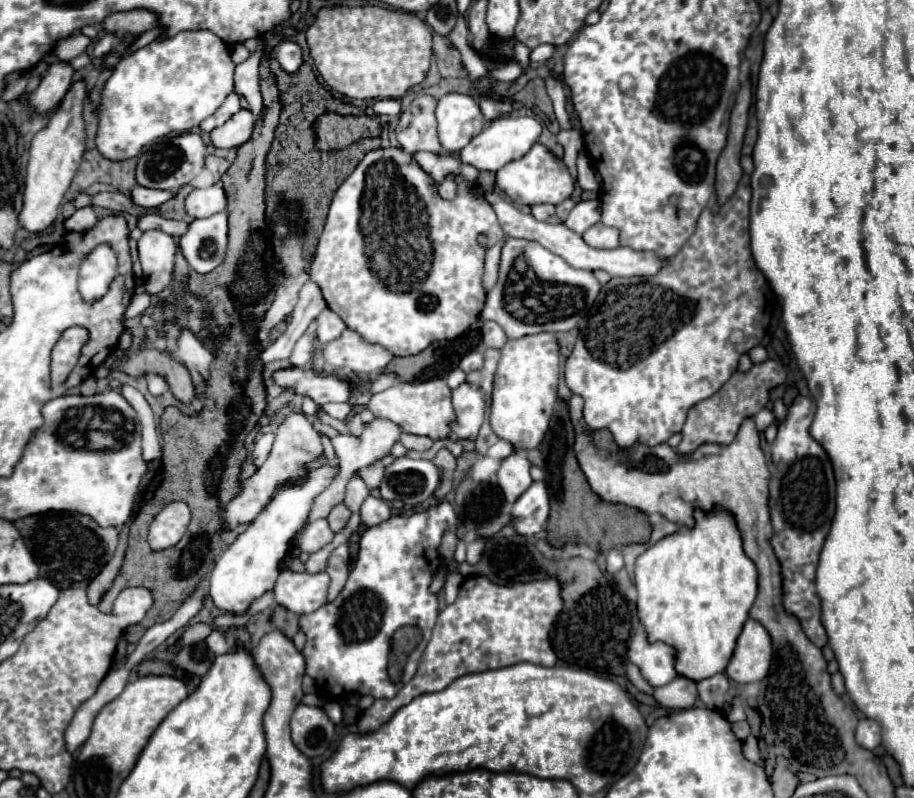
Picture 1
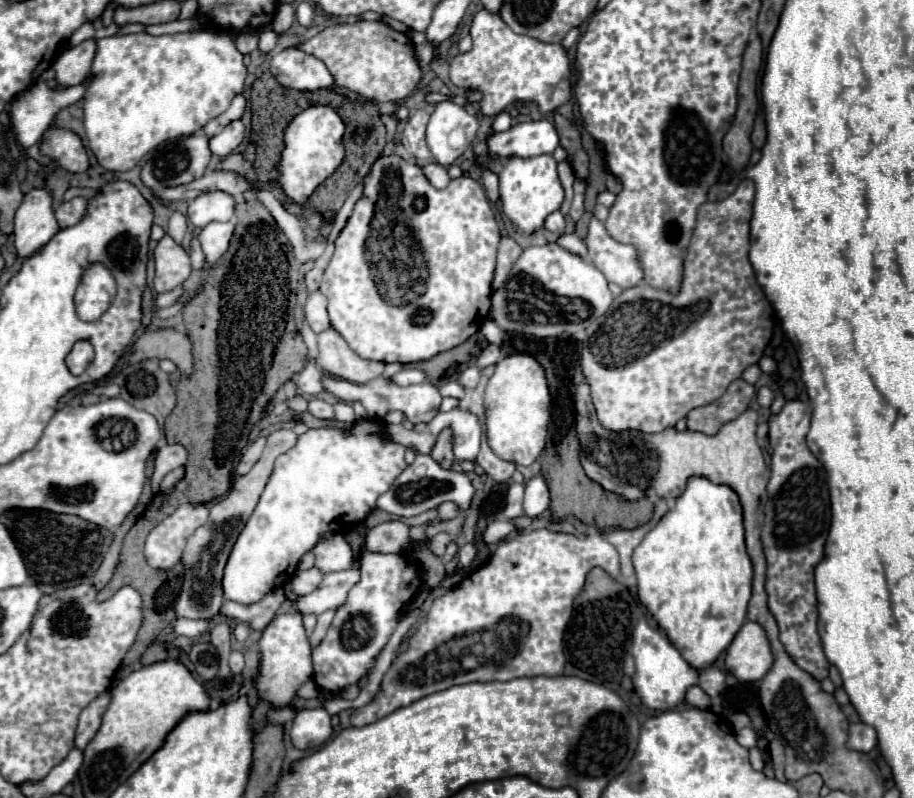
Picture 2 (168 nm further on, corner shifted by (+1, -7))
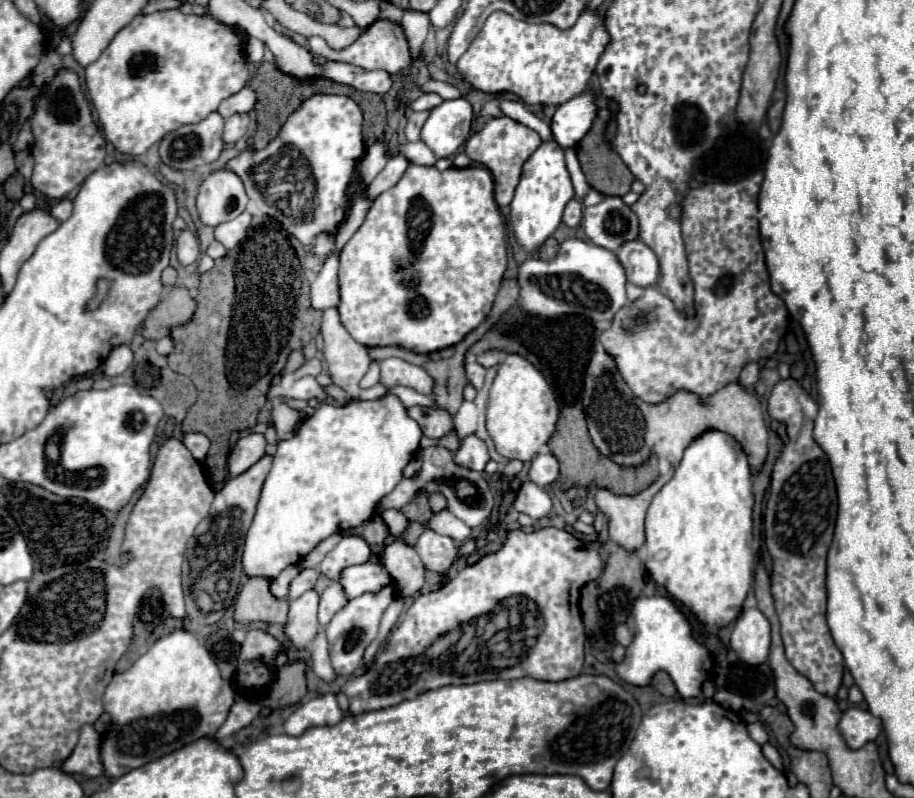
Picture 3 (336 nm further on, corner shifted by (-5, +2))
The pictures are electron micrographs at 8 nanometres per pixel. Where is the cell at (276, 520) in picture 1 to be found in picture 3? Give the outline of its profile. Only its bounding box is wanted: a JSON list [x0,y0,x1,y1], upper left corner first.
[242,395,420,581]

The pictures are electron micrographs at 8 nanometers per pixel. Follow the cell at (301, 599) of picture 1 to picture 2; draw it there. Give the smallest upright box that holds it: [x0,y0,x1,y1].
[286,568,360,614]

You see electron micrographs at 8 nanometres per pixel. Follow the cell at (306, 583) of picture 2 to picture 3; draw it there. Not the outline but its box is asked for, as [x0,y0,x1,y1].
[290,569,320,599]

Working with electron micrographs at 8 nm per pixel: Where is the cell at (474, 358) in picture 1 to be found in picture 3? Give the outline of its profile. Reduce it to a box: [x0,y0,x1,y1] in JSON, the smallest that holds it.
[466,361,486,389]

